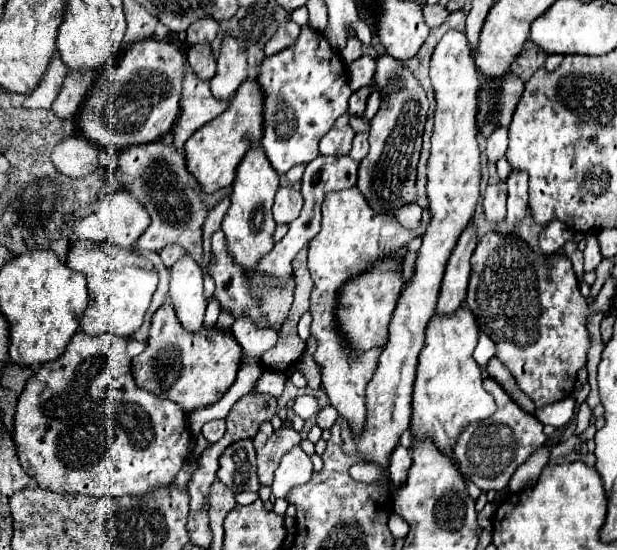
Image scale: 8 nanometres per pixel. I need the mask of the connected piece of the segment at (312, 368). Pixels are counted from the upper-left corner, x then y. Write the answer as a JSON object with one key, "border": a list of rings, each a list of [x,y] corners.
{"border":[[[303,355],[301,361],[297,361],[297,371],[301,371],[307,377],[307,385],[311,389],[319,389],[321,387],[321,367],[315,363],[315,359],[311,355]]]}

